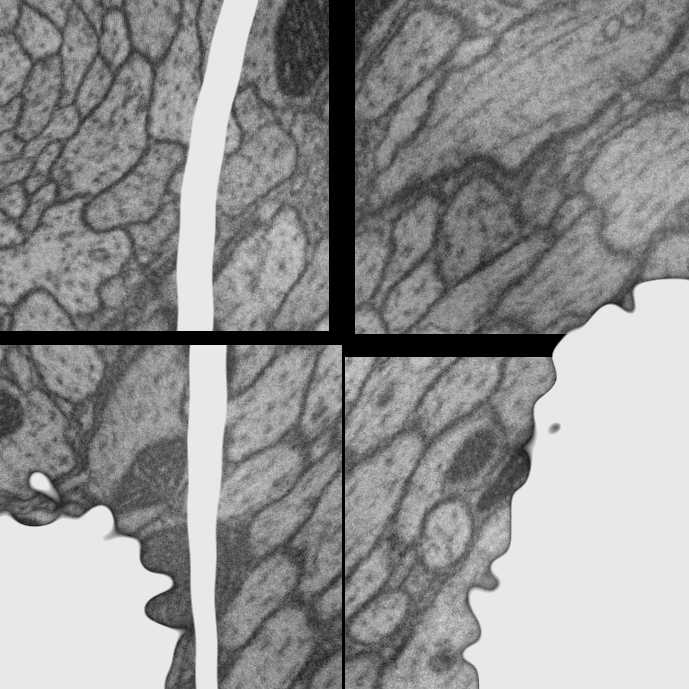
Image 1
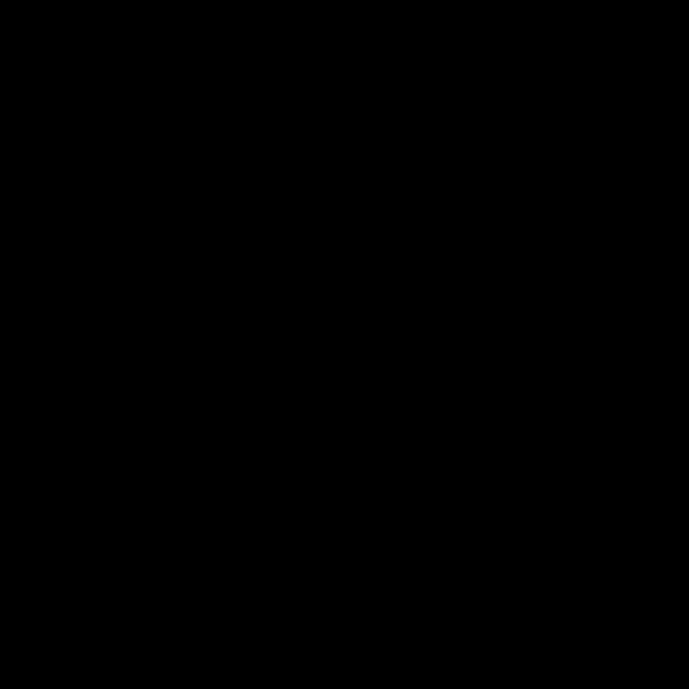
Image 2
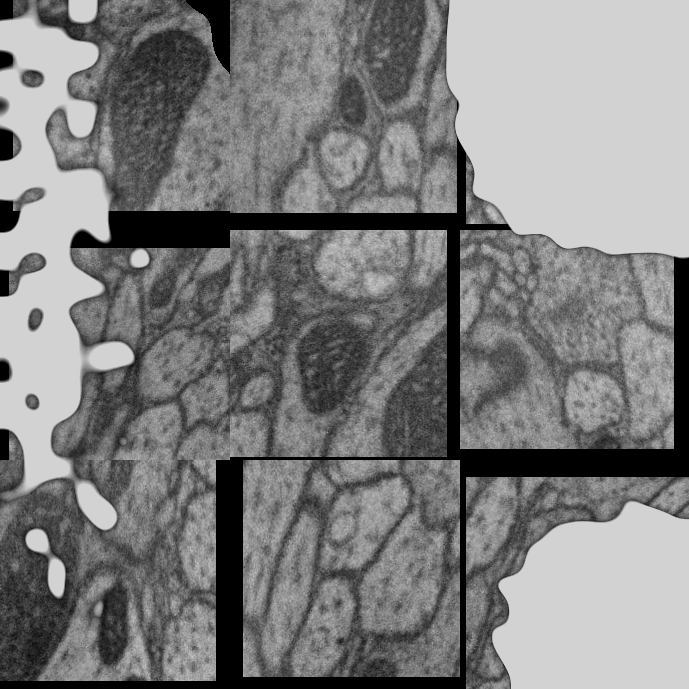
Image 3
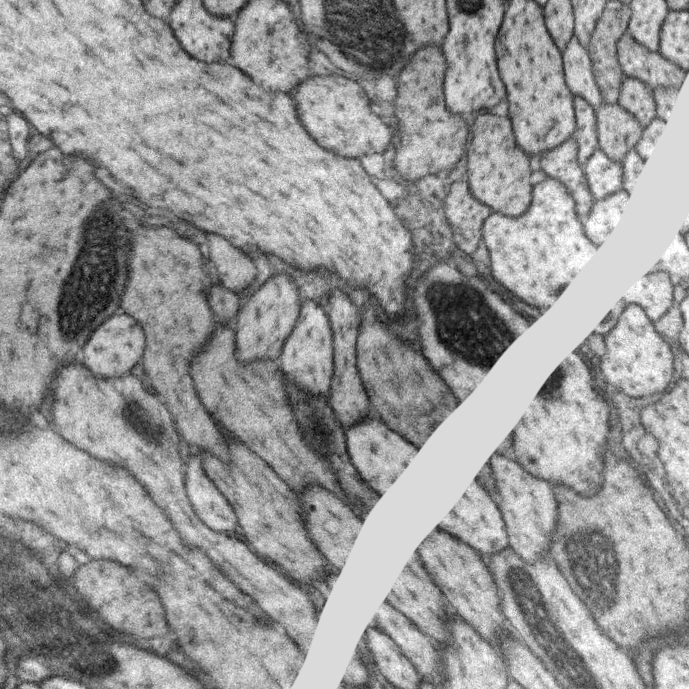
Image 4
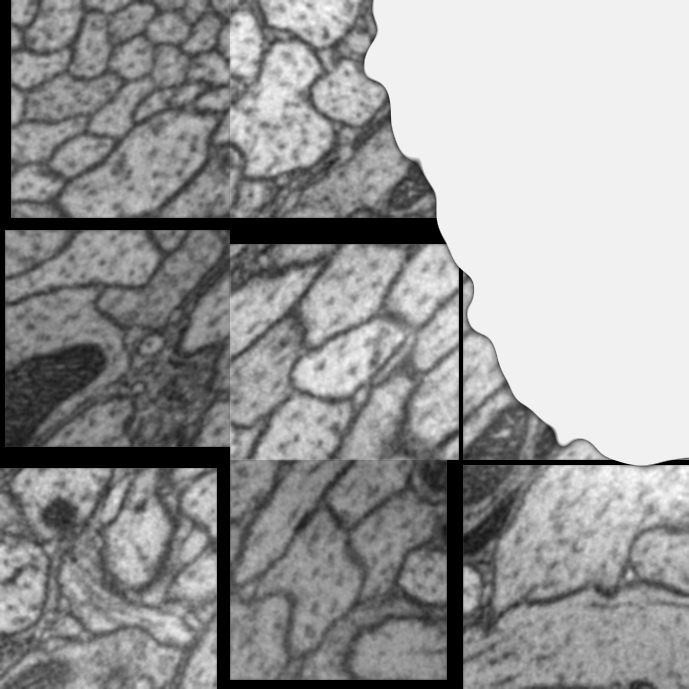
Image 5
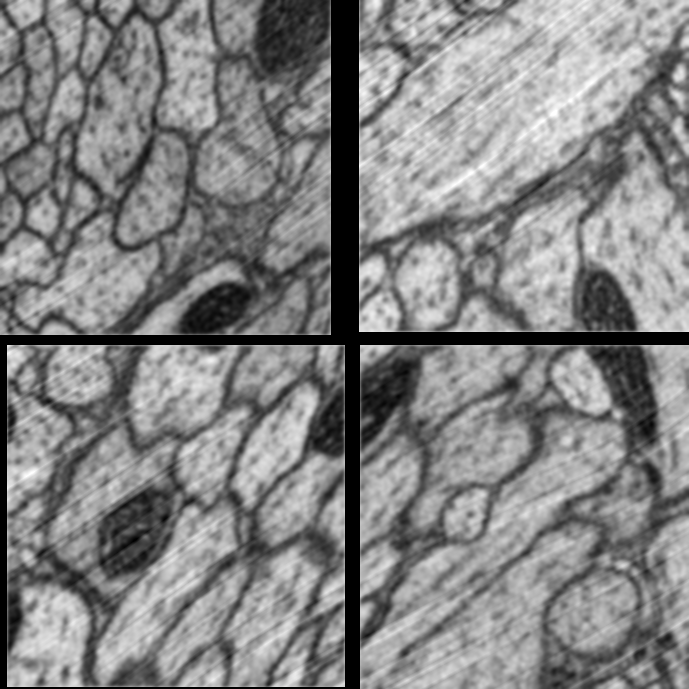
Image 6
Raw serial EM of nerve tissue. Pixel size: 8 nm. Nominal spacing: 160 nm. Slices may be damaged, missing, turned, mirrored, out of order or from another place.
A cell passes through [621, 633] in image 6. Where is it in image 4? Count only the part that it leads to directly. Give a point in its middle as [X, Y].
[131, 608]

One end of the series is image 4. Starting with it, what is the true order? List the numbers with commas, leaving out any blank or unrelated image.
4, 6, 1, 5, 3

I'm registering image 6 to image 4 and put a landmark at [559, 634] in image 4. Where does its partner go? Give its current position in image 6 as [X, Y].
[152, 616]

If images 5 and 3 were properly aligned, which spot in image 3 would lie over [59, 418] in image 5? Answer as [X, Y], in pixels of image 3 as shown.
[104, 126]

